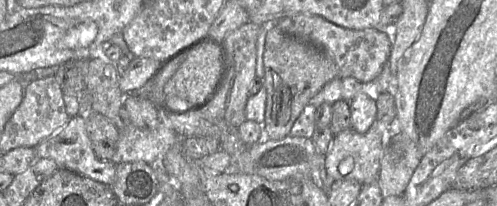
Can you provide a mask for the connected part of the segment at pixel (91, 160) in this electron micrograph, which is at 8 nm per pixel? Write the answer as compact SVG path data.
M85 115L71 118L62 129L39 142L35 150L37 158L52 159L59 168L70 170L108 186L114 183L116 165L112 161L104 161L96 156L87 134Z

